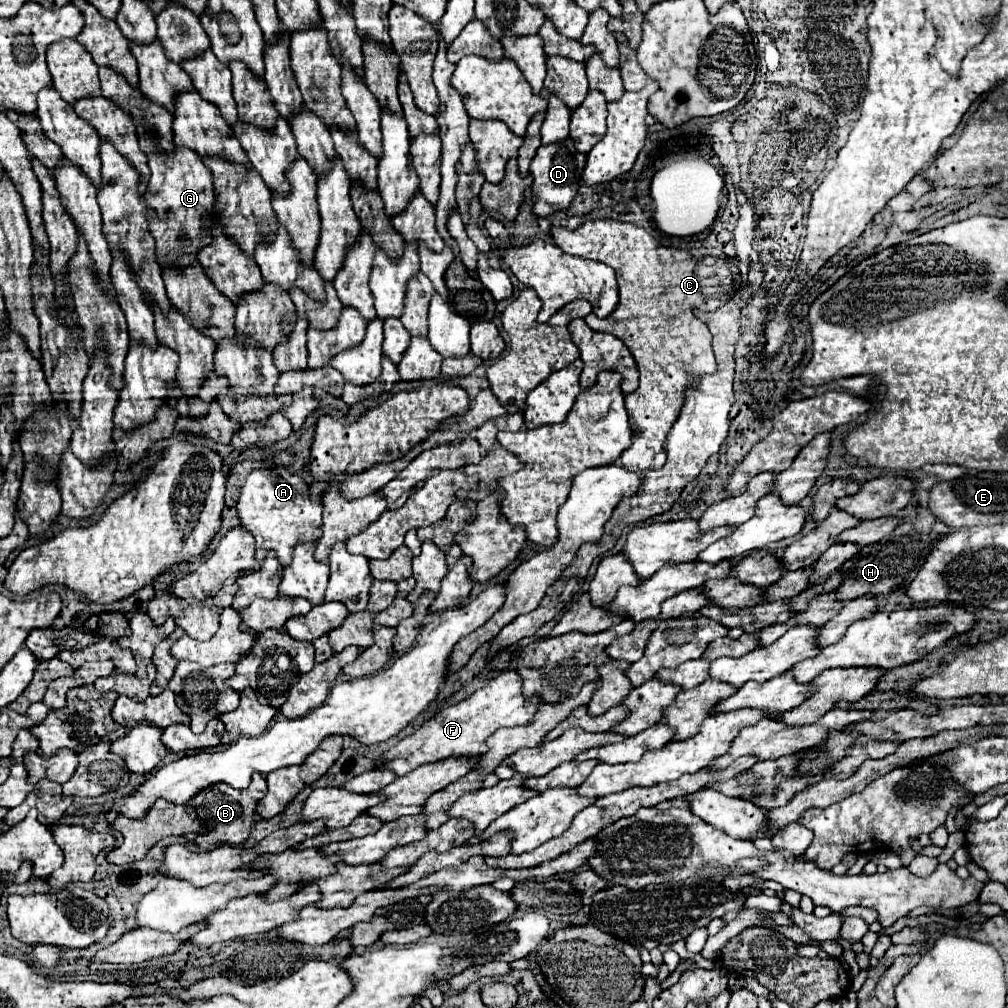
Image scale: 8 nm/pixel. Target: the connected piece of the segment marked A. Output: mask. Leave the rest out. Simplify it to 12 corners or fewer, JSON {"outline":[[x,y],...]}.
{"outline":[[286,468],[254,470],[238,516],[256,558],[292,562],[322,536],[322,506]]}

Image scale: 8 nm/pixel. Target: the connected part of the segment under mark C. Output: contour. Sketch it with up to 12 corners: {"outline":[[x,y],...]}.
{"outline":[[640,226],[550,230],[616,270],[620,304],[584,320],[632,352],[620,464],[658,470],[686,390],[716,372],[722,268]]}

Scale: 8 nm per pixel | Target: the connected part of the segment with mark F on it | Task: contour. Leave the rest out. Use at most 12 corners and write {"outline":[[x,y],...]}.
{"outline":[[508,670],[400,740],[378,768],[398,776],[532,720],[542,700]]}

